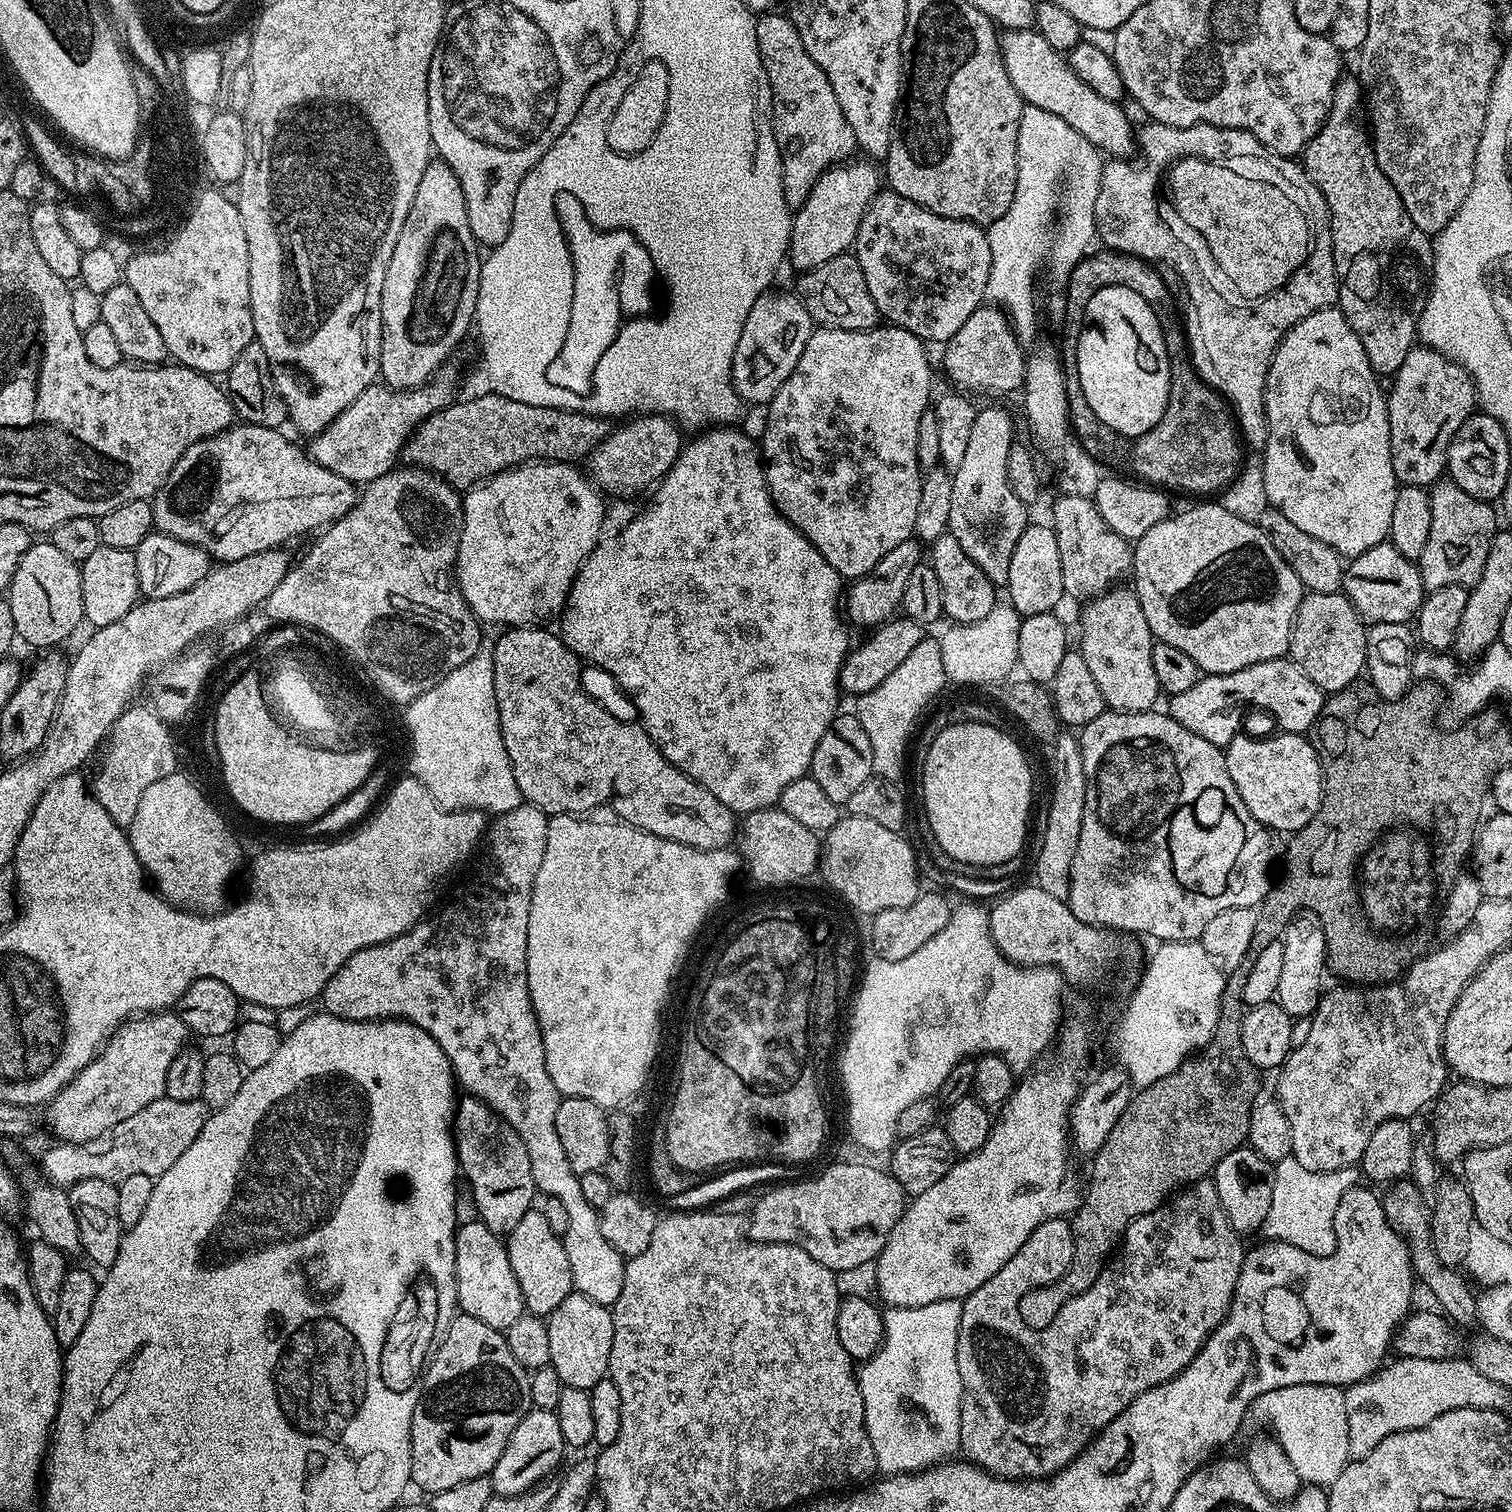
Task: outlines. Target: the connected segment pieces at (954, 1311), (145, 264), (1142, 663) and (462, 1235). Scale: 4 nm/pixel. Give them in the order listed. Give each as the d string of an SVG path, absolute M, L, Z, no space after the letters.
M939 1300L933 1304L927 1304L921 1308L893 1308L889 1307L884 1312L884 1342L873 1356L863 1361L858 1368L860 1393L864 1403L864 1421L870 1442L874 1446L876 1466L884 1474L903 1474L905 1472L919 1472L925 1468L931 1468L933 1464L939 1464L955 1457L960 1452L960 1404L964 1400L964 1387L962 1386L962 1374L958 1374L958 1330L962 1318L962 1303L958 1300Z
M204 192L188 212L184 225L168 240L165 248L136 252L122 268L123 283L138 294L148 317L158 326L162 342L175 363L205 374L226 374L230 366L254 343L256 331L250 306L250 250L239 207L220 192Z
M1116 586L1104 593L1095 602L1083 605L1084 613L1080 616L1080 644L1078 650L1082 658L1086 658L1086 666L1090 666L1090 674L1094 674L1094 682L1098 682L1098 690L1102 690L1105 705L1114 712L1146 712L1157 707L1156 699L1162 696L1158 677L1154 674L1154 663L1151 658L1154 637L1146 622L1146 614L1142 614L1140 600L1135 591L1128 592L1124 586Z
M477 1223L459 1225L454 1246L456 1267L456 1302L459 1311L466 1316L486 1322L486 1326L507 1330L518 1318L525 1315L522 1290L514 1270L510 1270L510 1258L505 1241L486 1225Z

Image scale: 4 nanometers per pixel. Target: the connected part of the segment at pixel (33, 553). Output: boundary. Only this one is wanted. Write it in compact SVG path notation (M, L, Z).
M34 542L22 554L6 599L10 614L14 614L17 637L39 650L55 649L79 624L85 623L80 565L66 558L50 542Z

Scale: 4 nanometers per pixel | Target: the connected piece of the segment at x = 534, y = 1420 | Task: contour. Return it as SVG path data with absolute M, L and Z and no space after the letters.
M533 1408L522 1418L522 1422L518 1422L518 1426L514 1426L514 1434L510 1434L510 1442L506 1442L506 1450L502 1450L502 1458L498 1458L490 1474L493 1493L498 1496L517 1496L531 1492L534 1485L551 1477L548 1475L559 1466L564 1452L566 1445L555 1412Z

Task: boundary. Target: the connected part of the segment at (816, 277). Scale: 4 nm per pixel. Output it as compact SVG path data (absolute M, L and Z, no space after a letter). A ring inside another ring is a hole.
M855 255L830 258L830 262L822 262L822 266L811 268L799 279L794 285L795 291L817 325L842 330L866 330L881 323L880 311L874 306L874 298L870 298L870 290L866 290L866 278Z

